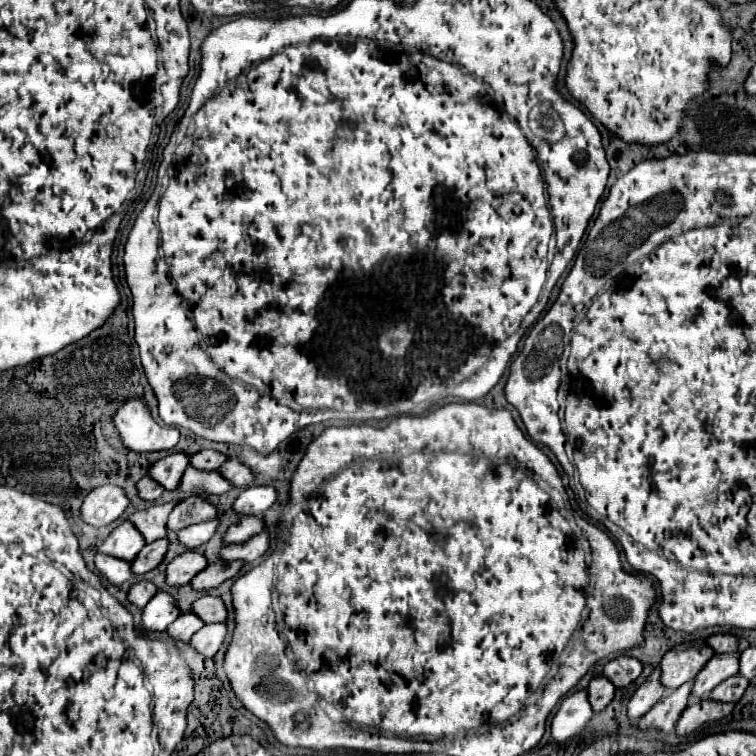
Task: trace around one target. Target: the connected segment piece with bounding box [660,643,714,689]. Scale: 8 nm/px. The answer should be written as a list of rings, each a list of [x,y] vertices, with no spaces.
[[[702,643],[702,651],[668,651],[660,661],[660,681],[668,689],[678,689],[680,685],[692,681],[698,671],[710,661],[714,653]]]

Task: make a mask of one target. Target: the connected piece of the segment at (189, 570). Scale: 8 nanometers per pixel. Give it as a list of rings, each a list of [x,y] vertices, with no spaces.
[[[186,551],[182,555],[178,555],[172,563],[168,563],[166,569],[166,583],[168,585],[186,585],[194,573],[202,571],[202,567],[206,567],[208,561],[204,555],[196,553],[196,551]]]

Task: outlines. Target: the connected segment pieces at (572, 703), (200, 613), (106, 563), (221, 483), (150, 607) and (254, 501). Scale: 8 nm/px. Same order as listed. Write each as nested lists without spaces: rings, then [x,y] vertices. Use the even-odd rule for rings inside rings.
[[[576,691],[564,699],[552,719],[552,739],[562,745],[578,737],[592,717],[590,703],[586,701],[586,691]]]
[[[204,595],[200,599],[196,599],[190,607],[190,611],[202,619],[204,625],[210,625],[210,623],[224,623],[226,617],[228,617],[228,611],[222,603],[220,597],[210,597],[210,595]]]
[[[98,553],[94,557],[94,565],[102,577],[106,577],[112,585],[122,585],[130,581],[134,575],[130,573],[130,563],[128,561],[118,561],[116,557],[106,557]]]
[[[188,465],[188,469],[182,475],[180,485],[176,487],[176,491],[182,495],[190,495],[190,493],[222,495],[230,489],[232,485],[218,471],[198,471],[192,465]]]
[[[156,593],[148,605],[142,609],[142,625],[148,631],[164,631],[176,617],[180,609],[168,593]]]
[[[248,487],[234,501],[234,511],[240,515],[262,515],[276,501],[274,487]]]

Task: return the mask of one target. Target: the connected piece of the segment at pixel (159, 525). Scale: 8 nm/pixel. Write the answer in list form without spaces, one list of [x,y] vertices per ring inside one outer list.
[[[174,503],[164,505],[152,505],[144,511],[136,511],[128,517],[128,521],[142,533],[146,543],[152,543],[156,539],[166,537],[166,521],[170,511],[174,509]]]

